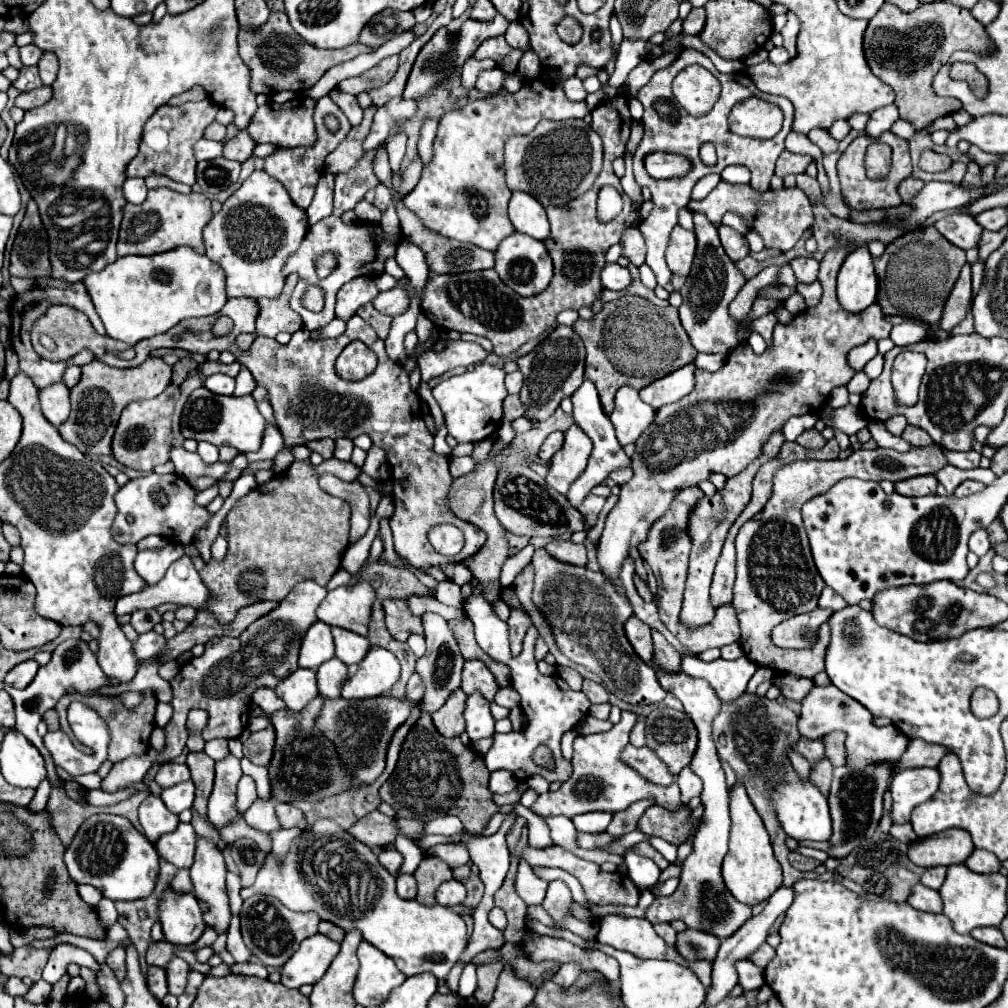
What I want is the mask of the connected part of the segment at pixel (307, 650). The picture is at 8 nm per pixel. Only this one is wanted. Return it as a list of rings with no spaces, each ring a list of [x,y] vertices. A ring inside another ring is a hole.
[[[314,622],[308,632],[302,638],[300,644],[300,654],[298,654],[298,664],[302,668],[312,668],[316,670],[322,662],[334,658],[334,646],[332,646],[332,634],[330,626],[324,622]]]

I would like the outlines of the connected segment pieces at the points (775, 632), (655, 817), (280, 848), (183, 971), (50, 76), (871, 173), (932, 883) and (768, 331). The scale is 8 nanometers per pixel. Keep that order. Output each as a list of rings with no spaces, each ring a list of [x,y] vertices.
[[[814,608],[812,612],[788,618],[772,628],[772,642],[778,648],[812,648],[818,640],[818,628],[828,622],[834,610]]]
[[[684,804],[674,812],[662,806],[652,806],[640,818],[638,830],[642,830],[648,836],[658,836],[670,844],[680,846],[694,836],[698,822],[700,822],[700,818],[690,820],[690,814],[692,810]]]
[[[290,828],[290,830],[276,830],[276,832],[272,832],[272,834],[270,834],[272,852],[282,858],[282,856],[288,852],[288,846],[290,846],[292,838],[300,836],[300,832],[302,832],[300,828]]]
[[[172,958],[166,966],[166,980],[168,980],[168,992],[172,996],[180,996],[184,992],[186,980],[190,974],[190,966],[182,958]]]
[[[44,52],[40,64],[38,64],[38,70],[40,70],[40,80],[44,86],[52,86],[52,82],[56,80],[56,74],[58,74],[58,60],[52,52]]]
[[[872,144],[866,150],[866,172],[868,178],[872,180],[880,180],[884,178],[884,174],[888,174],[890,170],[890,158],[892,158],[892,148],[888,144]]]
[[[934,866],[934,868],[928,868],[924,874],[922,874],[922,884],[932,888],[932,890],[938,890],[940,884],[944,882],[946,878],[946,868],[940,868],[940,866]]]
[[[766,314],[766,316],[758,318],[756,322],[752,322],[752,332],[758,332],[766,340],[766,344],[770,346],[772,344],[772,330],[774,330],[776,322],[778,320],[774,320],[774,314]]]

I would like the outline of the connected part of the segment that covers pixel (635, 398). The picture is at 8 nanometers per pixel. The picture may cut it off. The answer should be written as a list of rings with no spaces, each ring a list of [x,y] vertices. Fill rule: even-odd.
[[[620,388],[616,392],[616,408],[610,414],[610,422],[616,428],[616,438],[622,446],[634,444],[638,436],[652,424],[654,408],[640,400],[638,390]]]

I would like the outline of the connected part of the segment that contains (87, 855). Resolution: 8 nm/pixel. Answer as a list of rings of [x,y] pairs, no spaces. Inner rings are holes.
[[[96,814],[84,820],[64,854],[70,878],[76,884],[90,884],[108,900],[138,900],[146,898],[158,878],[158,852],[140,834],[128,818],[114,814]]]

